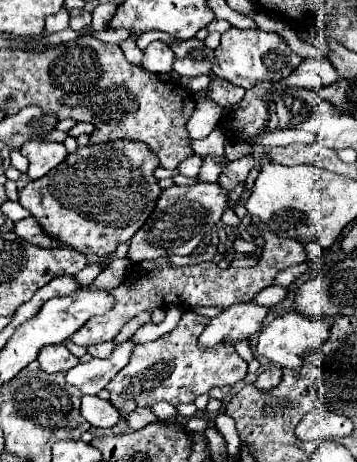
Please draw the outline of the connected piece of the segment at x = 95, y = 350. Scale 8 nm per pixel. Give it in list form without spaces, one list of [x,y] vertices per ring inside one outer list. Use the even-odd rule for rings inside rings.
[[[108,341],[108,343],[98,343],[98,345],[92,345],[88,347],[86,351],[92,355],[92,357],[108,357],[112,351],[114,351],[114,341]]]

